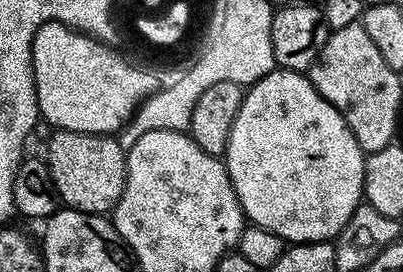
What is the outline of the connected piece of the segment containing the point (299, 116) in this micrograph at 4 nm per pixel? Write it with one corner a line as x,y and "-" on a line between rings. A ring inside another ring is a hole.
272,70
243,94
240,113
236,113
236,121
232,125
232,133
228,137
224,162
228,177
232,181
232,189
242,206
243,216
253,226
263,227
272,233
276,233
290,245
333,241
340,233
340,229
344,229
344,225
348,225
348,217
352,217
352,213
364,199
362,186
364,185
366,155
360,149
356,137
352,137
352,129
348,129
342,114
332,105
328,105
328,101
324,101
324,97
320,97
320,93
311,85
309,78
301,71

